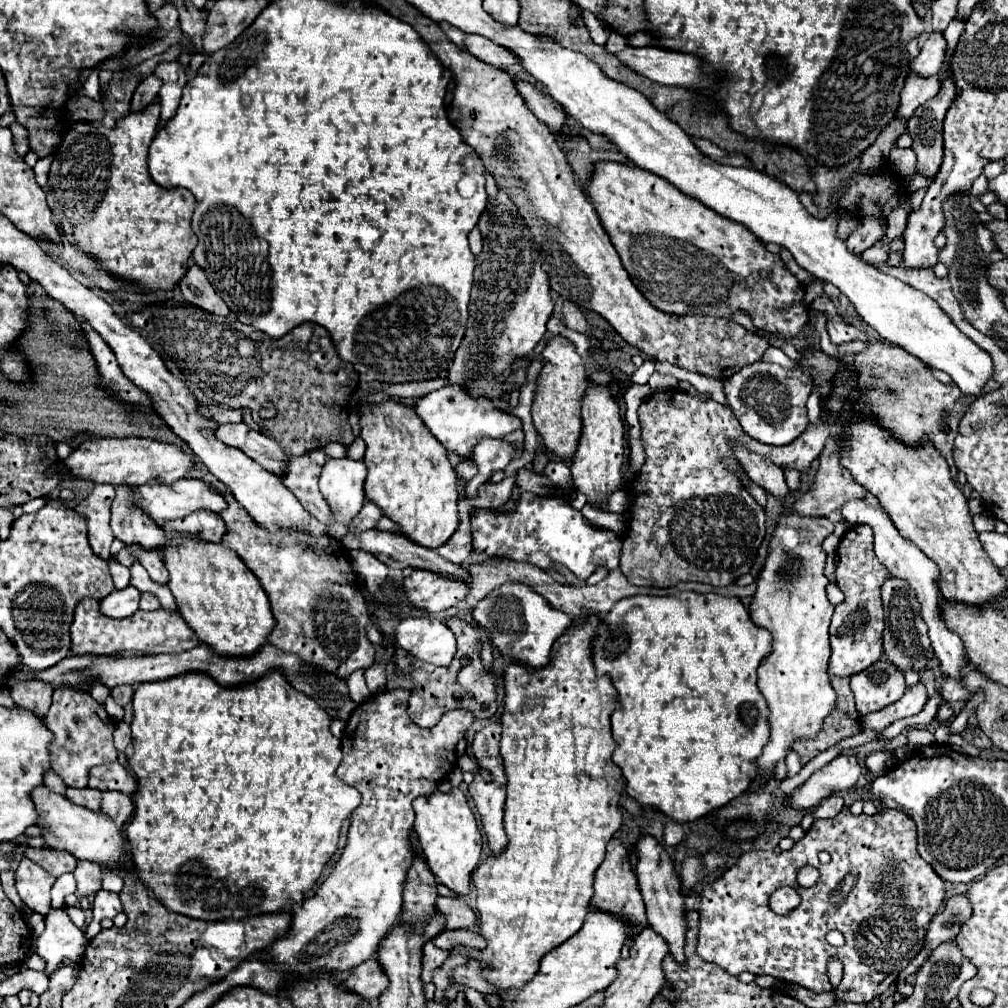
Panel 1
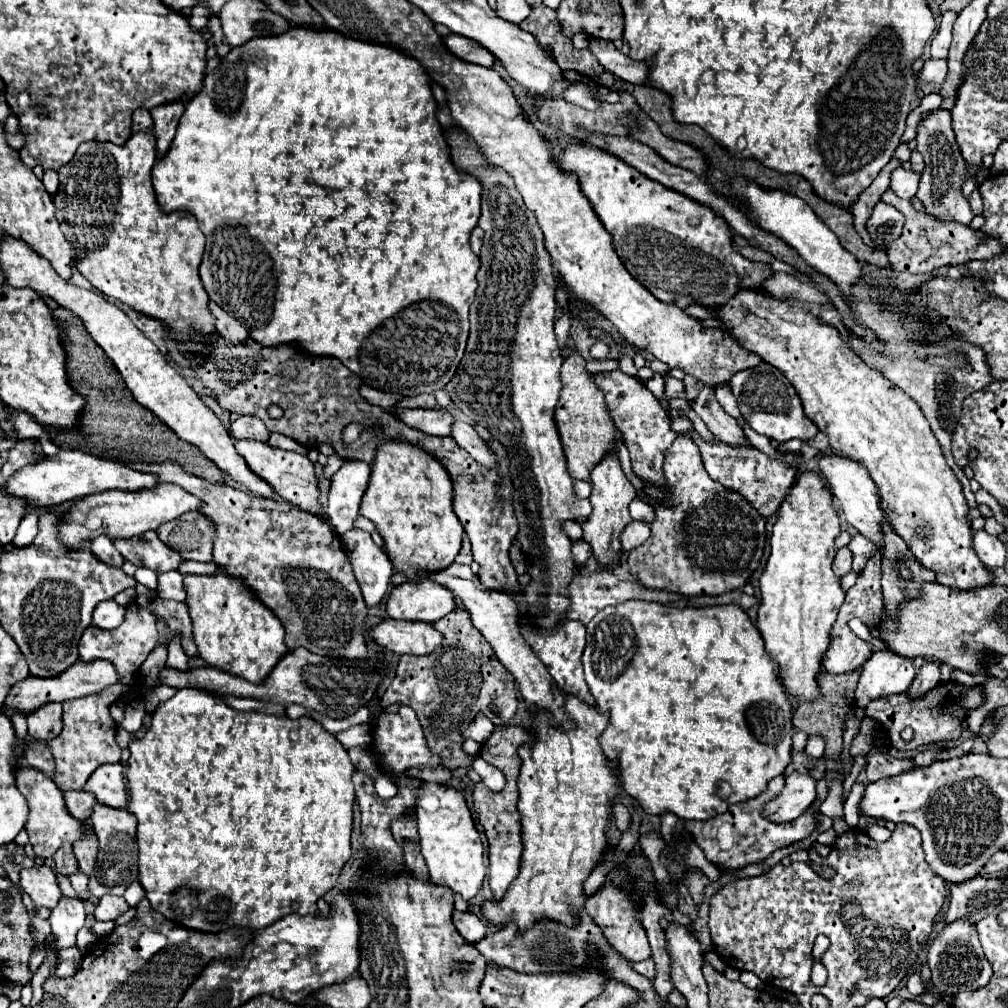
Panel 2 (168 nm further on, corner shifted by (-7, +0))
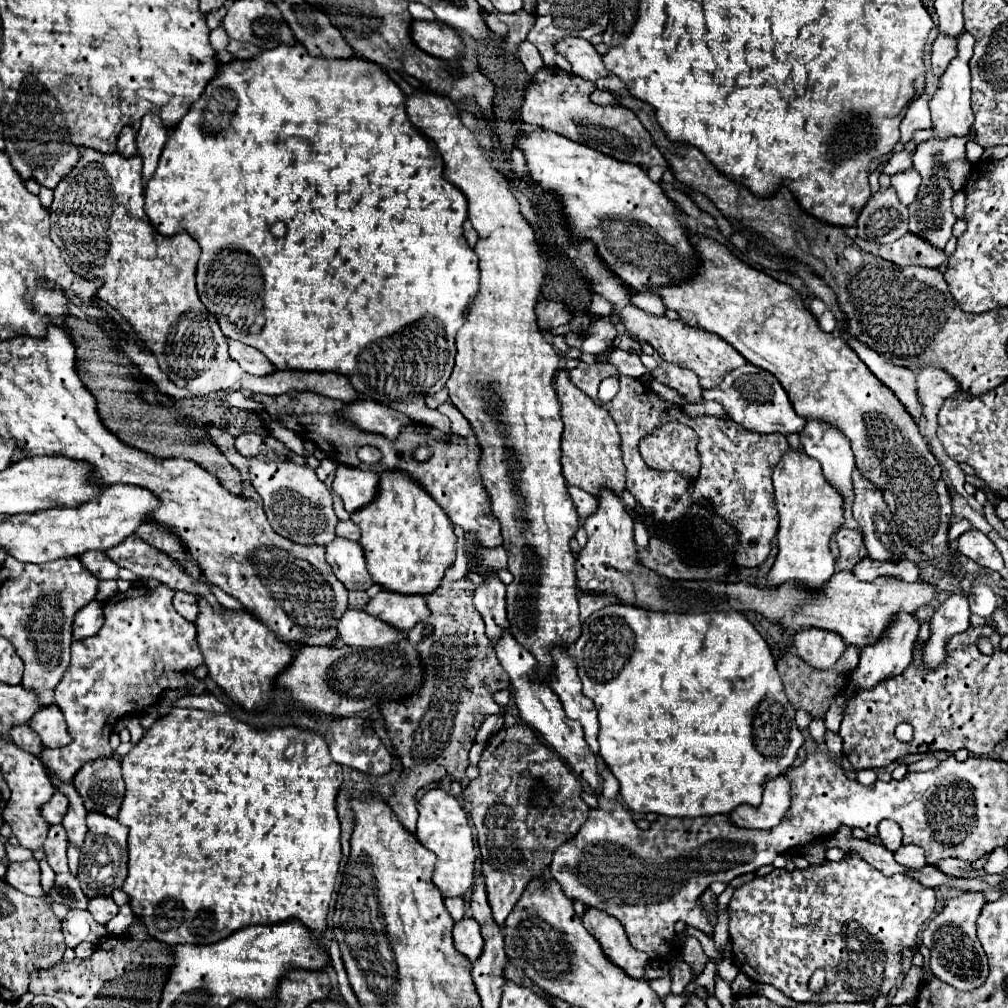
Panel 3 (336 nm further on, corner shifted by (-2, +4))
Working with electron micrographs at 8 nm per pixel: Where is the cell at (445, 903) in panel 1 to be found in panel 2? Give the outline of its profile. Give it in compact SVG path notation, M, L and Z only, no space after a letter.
M454 911L452 917L454 917L456 929L460 931L460 935L466 941L476 943L486 935L486 925L476 913L472 913L472 911Z

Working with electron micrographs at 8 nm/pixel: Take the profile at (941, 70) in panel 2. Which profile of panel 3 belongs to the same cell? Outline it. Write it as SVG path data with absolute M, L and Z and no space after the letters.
M939 35L933 43L933 55L931 55L931 69L939 77L947 69L947 63L955 59L955 37Z

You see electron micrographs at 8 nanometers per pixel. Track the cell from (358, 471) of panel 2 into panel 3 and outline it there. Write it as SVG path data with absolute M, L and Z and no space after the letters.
M339 465L333 481L333 491L341 495L347 513L355 513L369 505L379 491L379 475L373 471L361 471L355 467Z

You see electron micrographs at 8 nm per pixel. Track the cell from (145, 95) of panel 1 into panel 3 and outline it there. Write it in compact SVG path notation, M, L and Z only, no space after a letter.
M123 127L119 139L117 139L117 153L123 153L125 157L135 155L135 129L133 127Z

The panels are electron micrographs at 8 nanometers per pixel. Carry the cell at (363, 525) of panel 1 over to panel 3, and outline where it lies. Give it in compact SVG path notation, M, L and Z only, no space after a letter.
M337 537L333 543L327 545L327 563L333 569L333 575L347 587L357 591L367 591L373 581L367 573L363 549L357 541L349 541L343 537Z

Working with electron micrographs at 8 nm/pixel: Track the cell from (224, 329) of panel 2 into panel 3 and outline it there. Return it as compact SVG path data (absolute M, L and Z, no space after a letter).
M229 341L229 353L249 375L263 377L263 375L275 373L275 365L271 365L271 361L263 353L259 353L249 345L243 345L239 341Z

